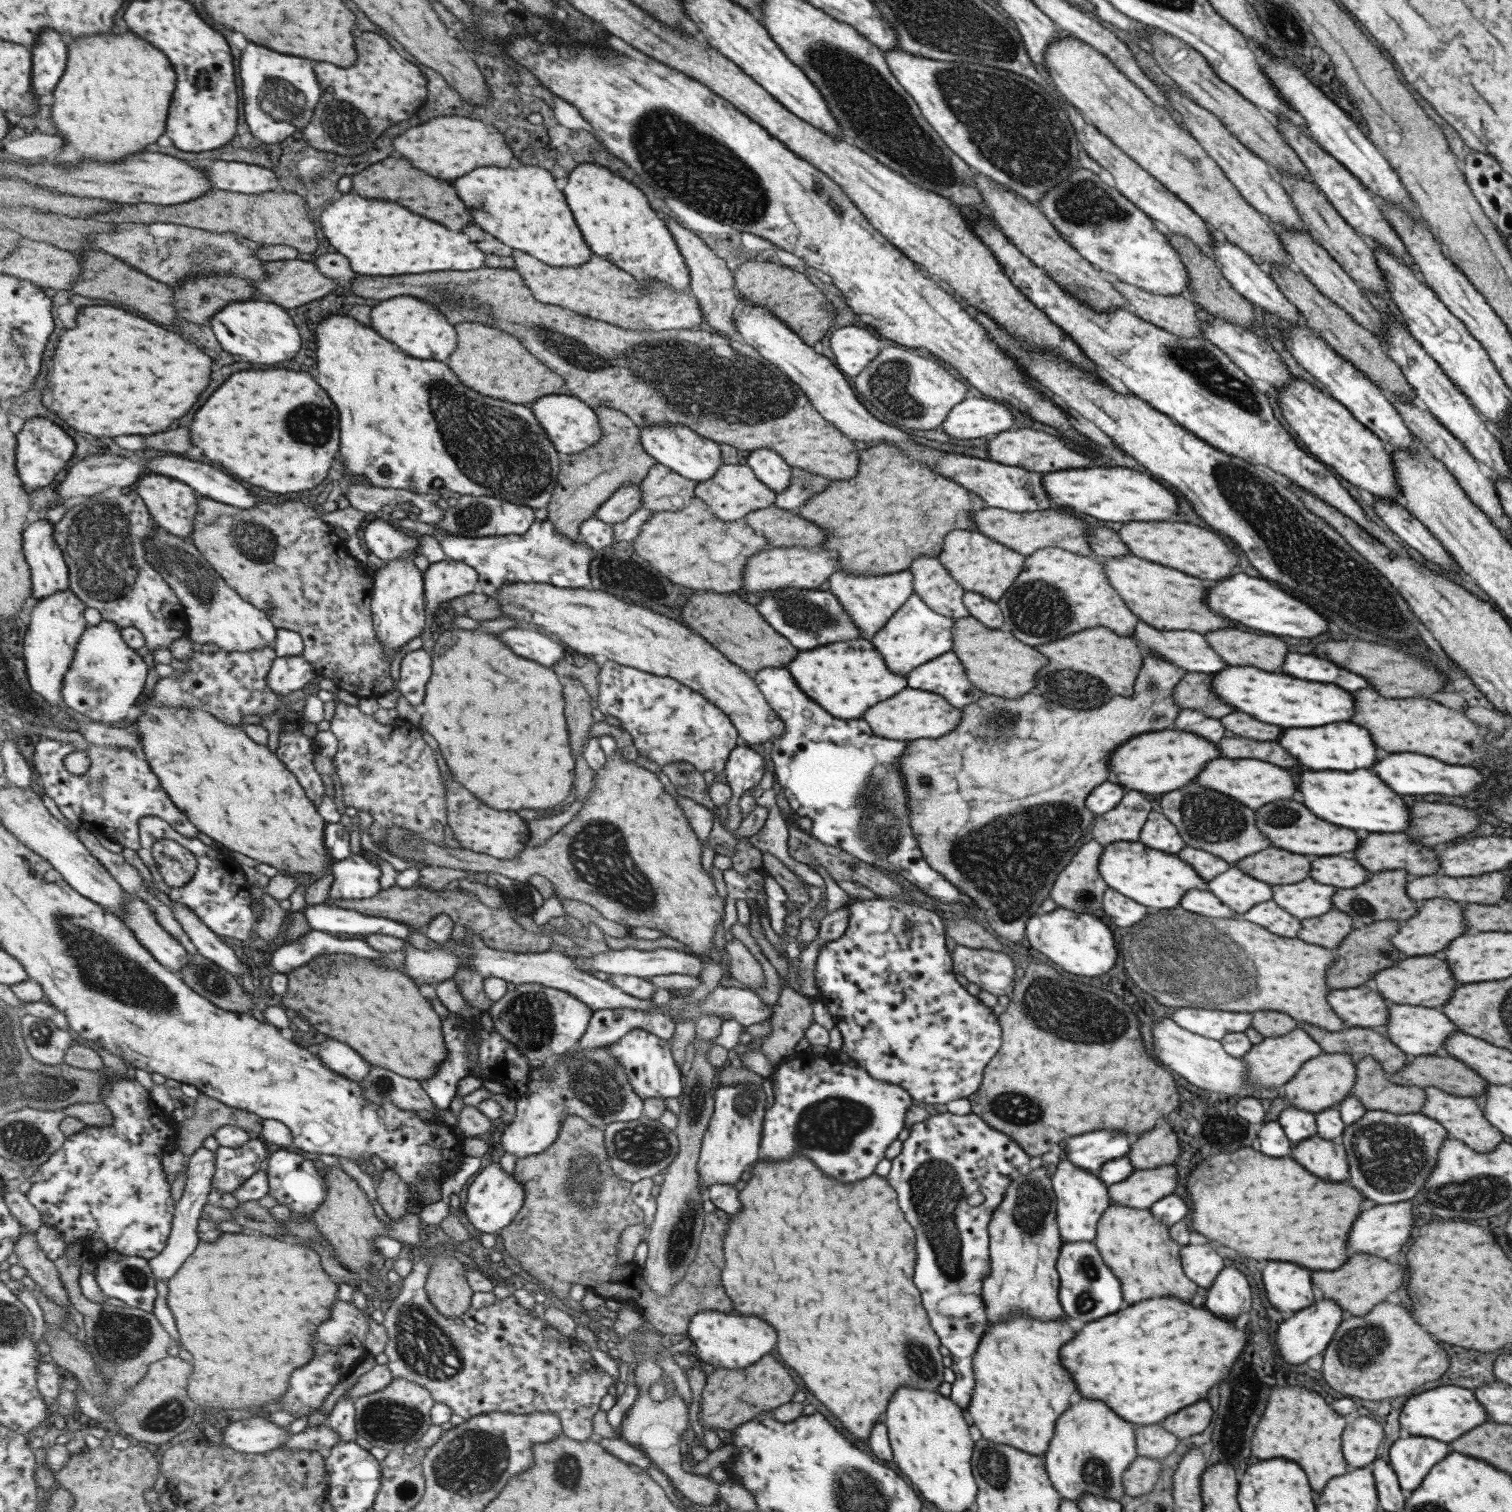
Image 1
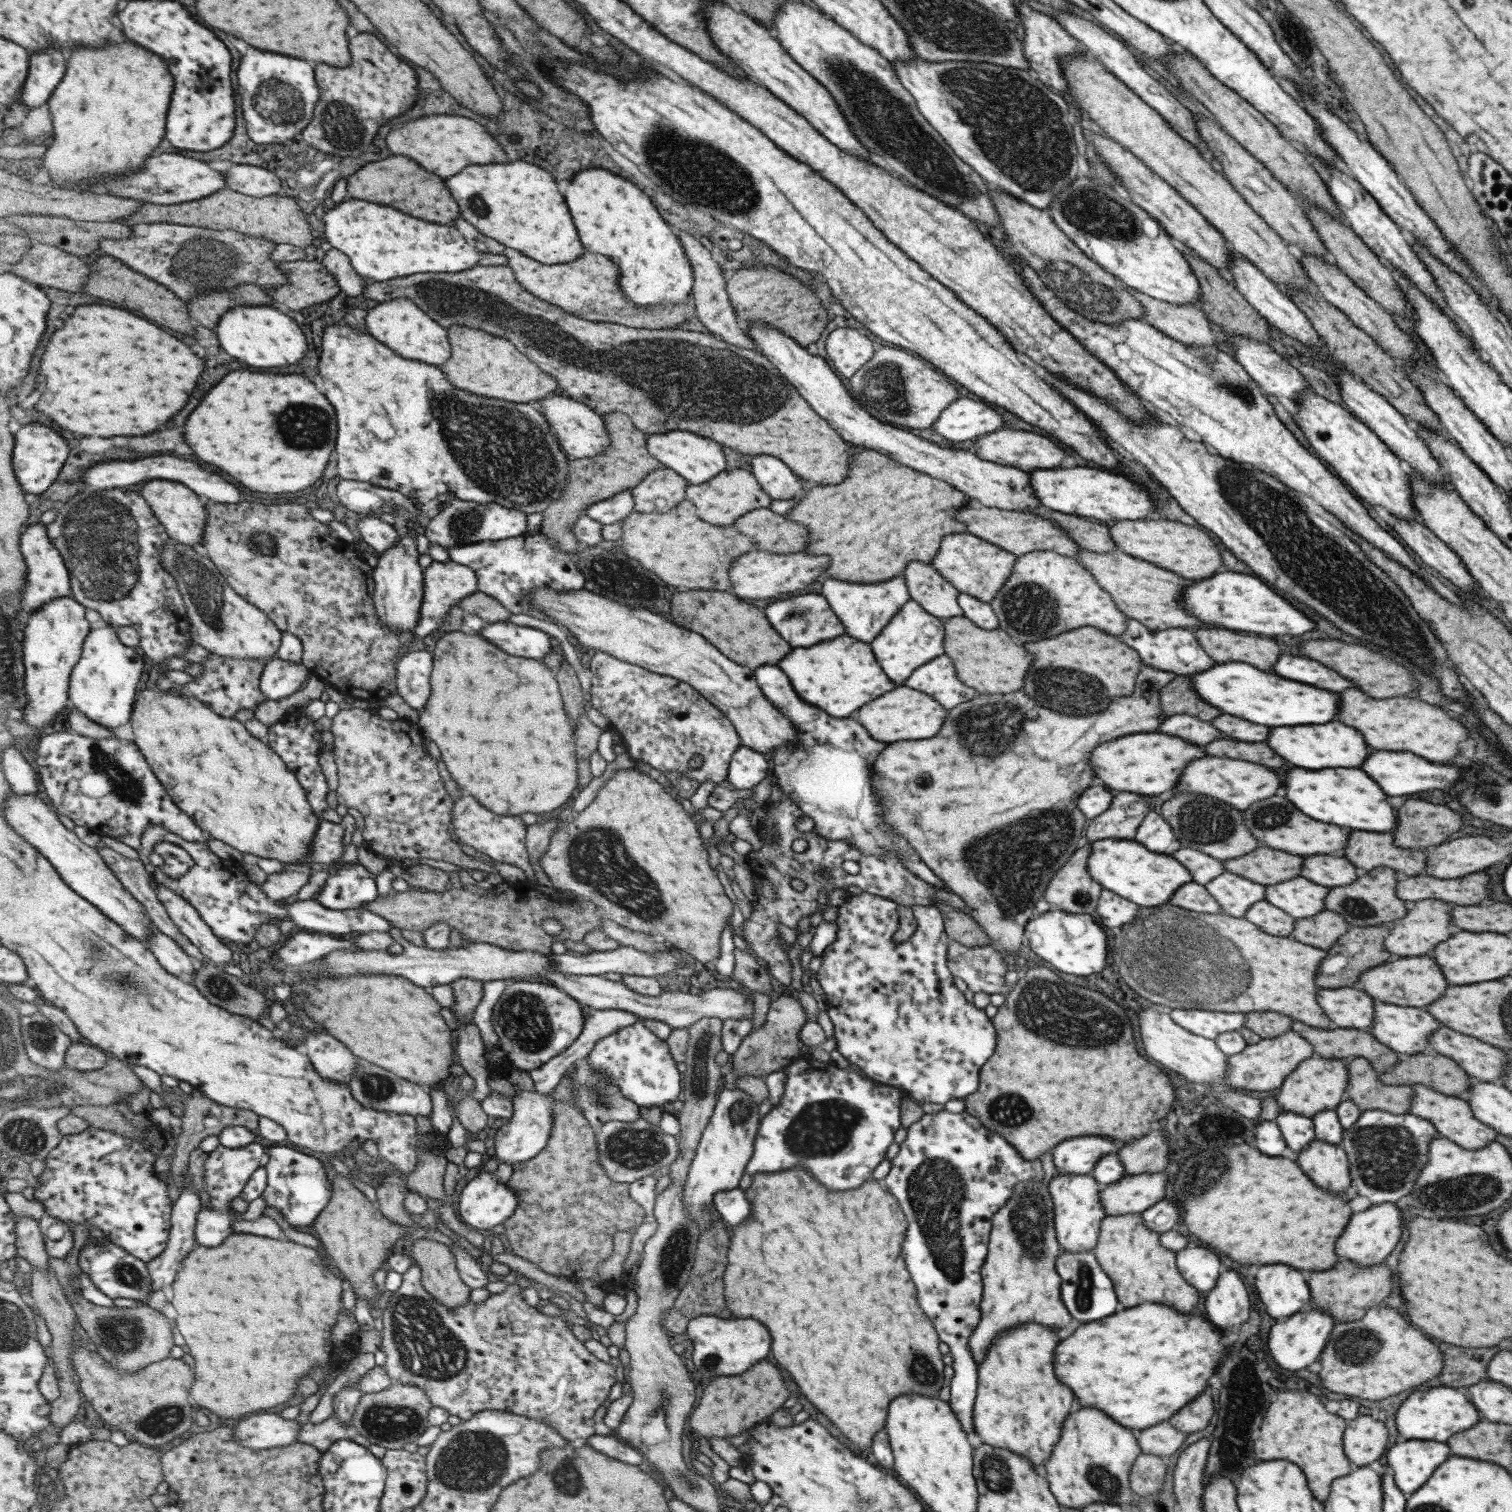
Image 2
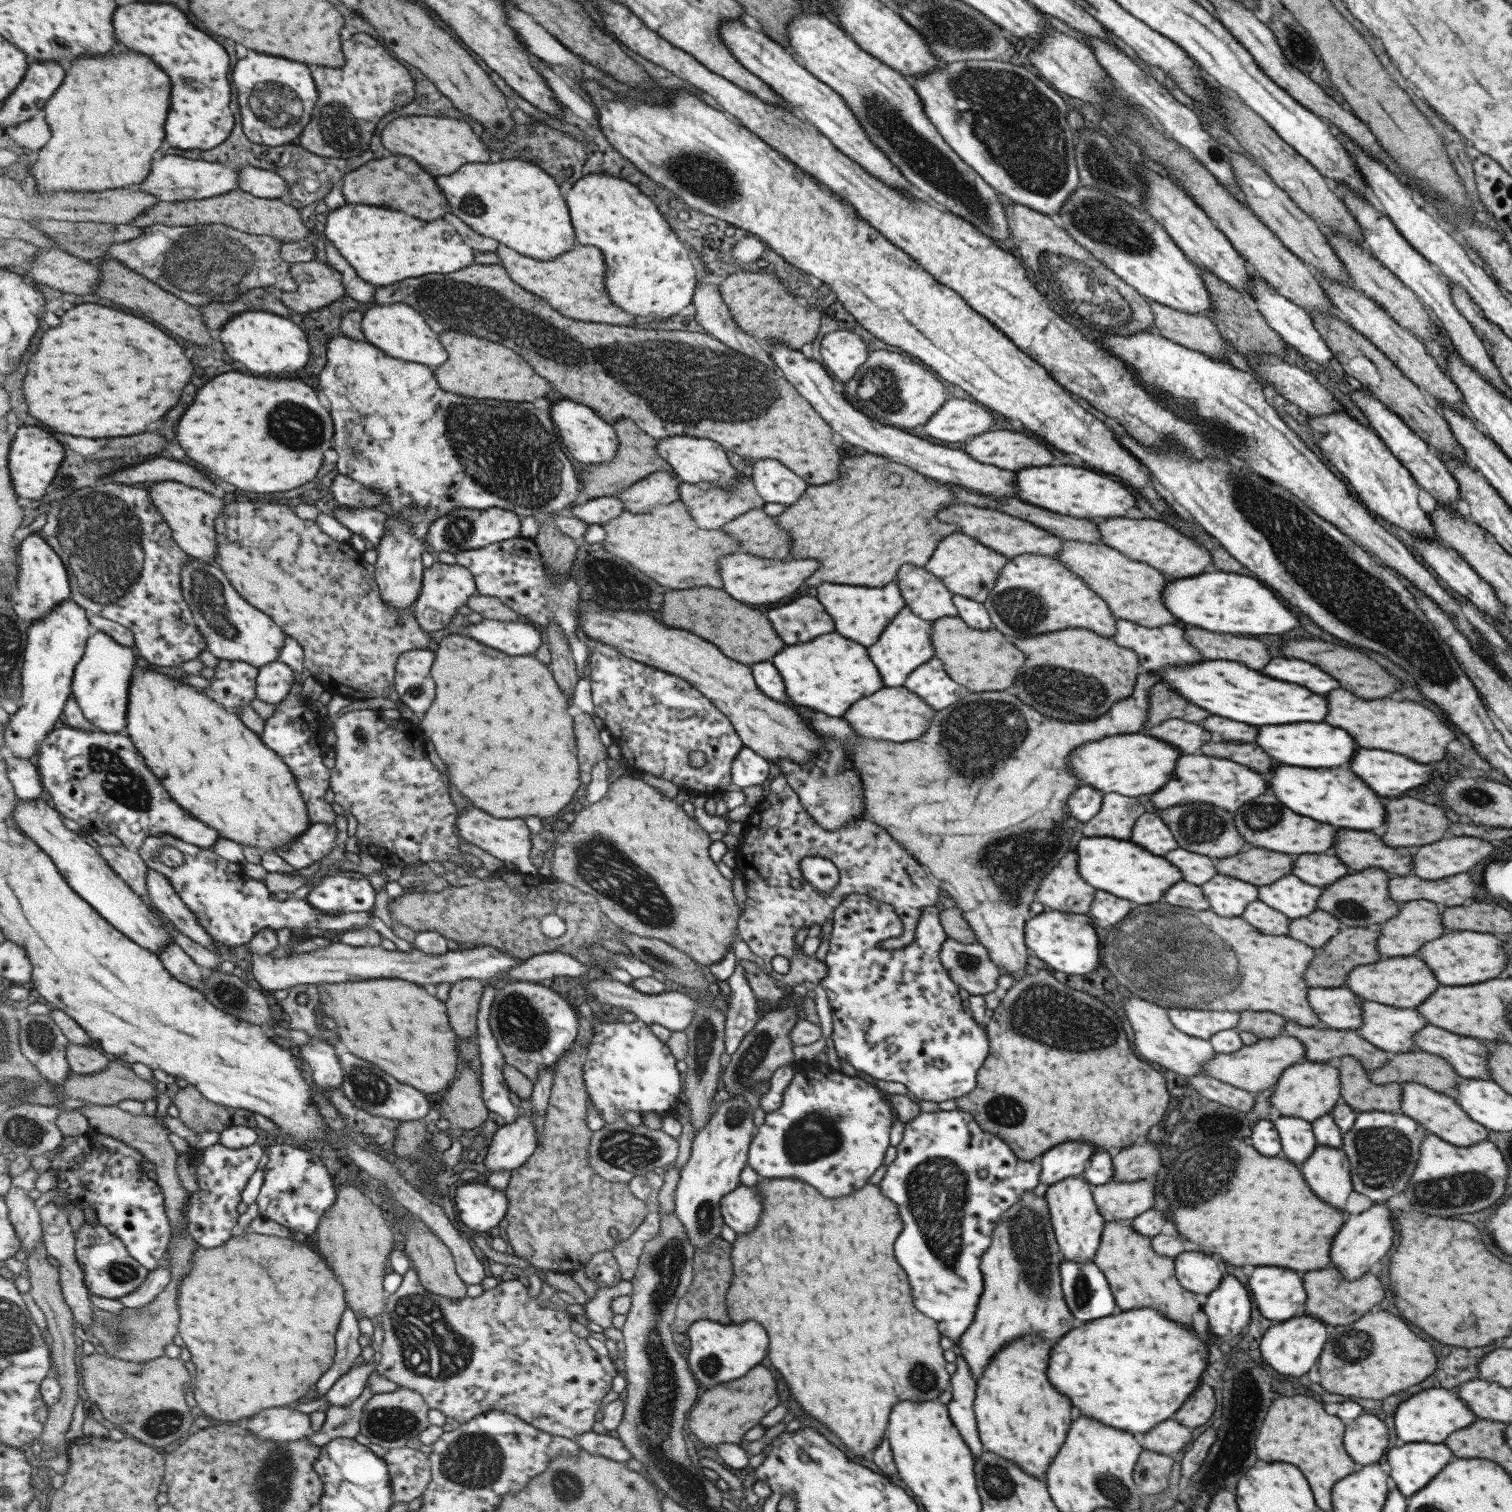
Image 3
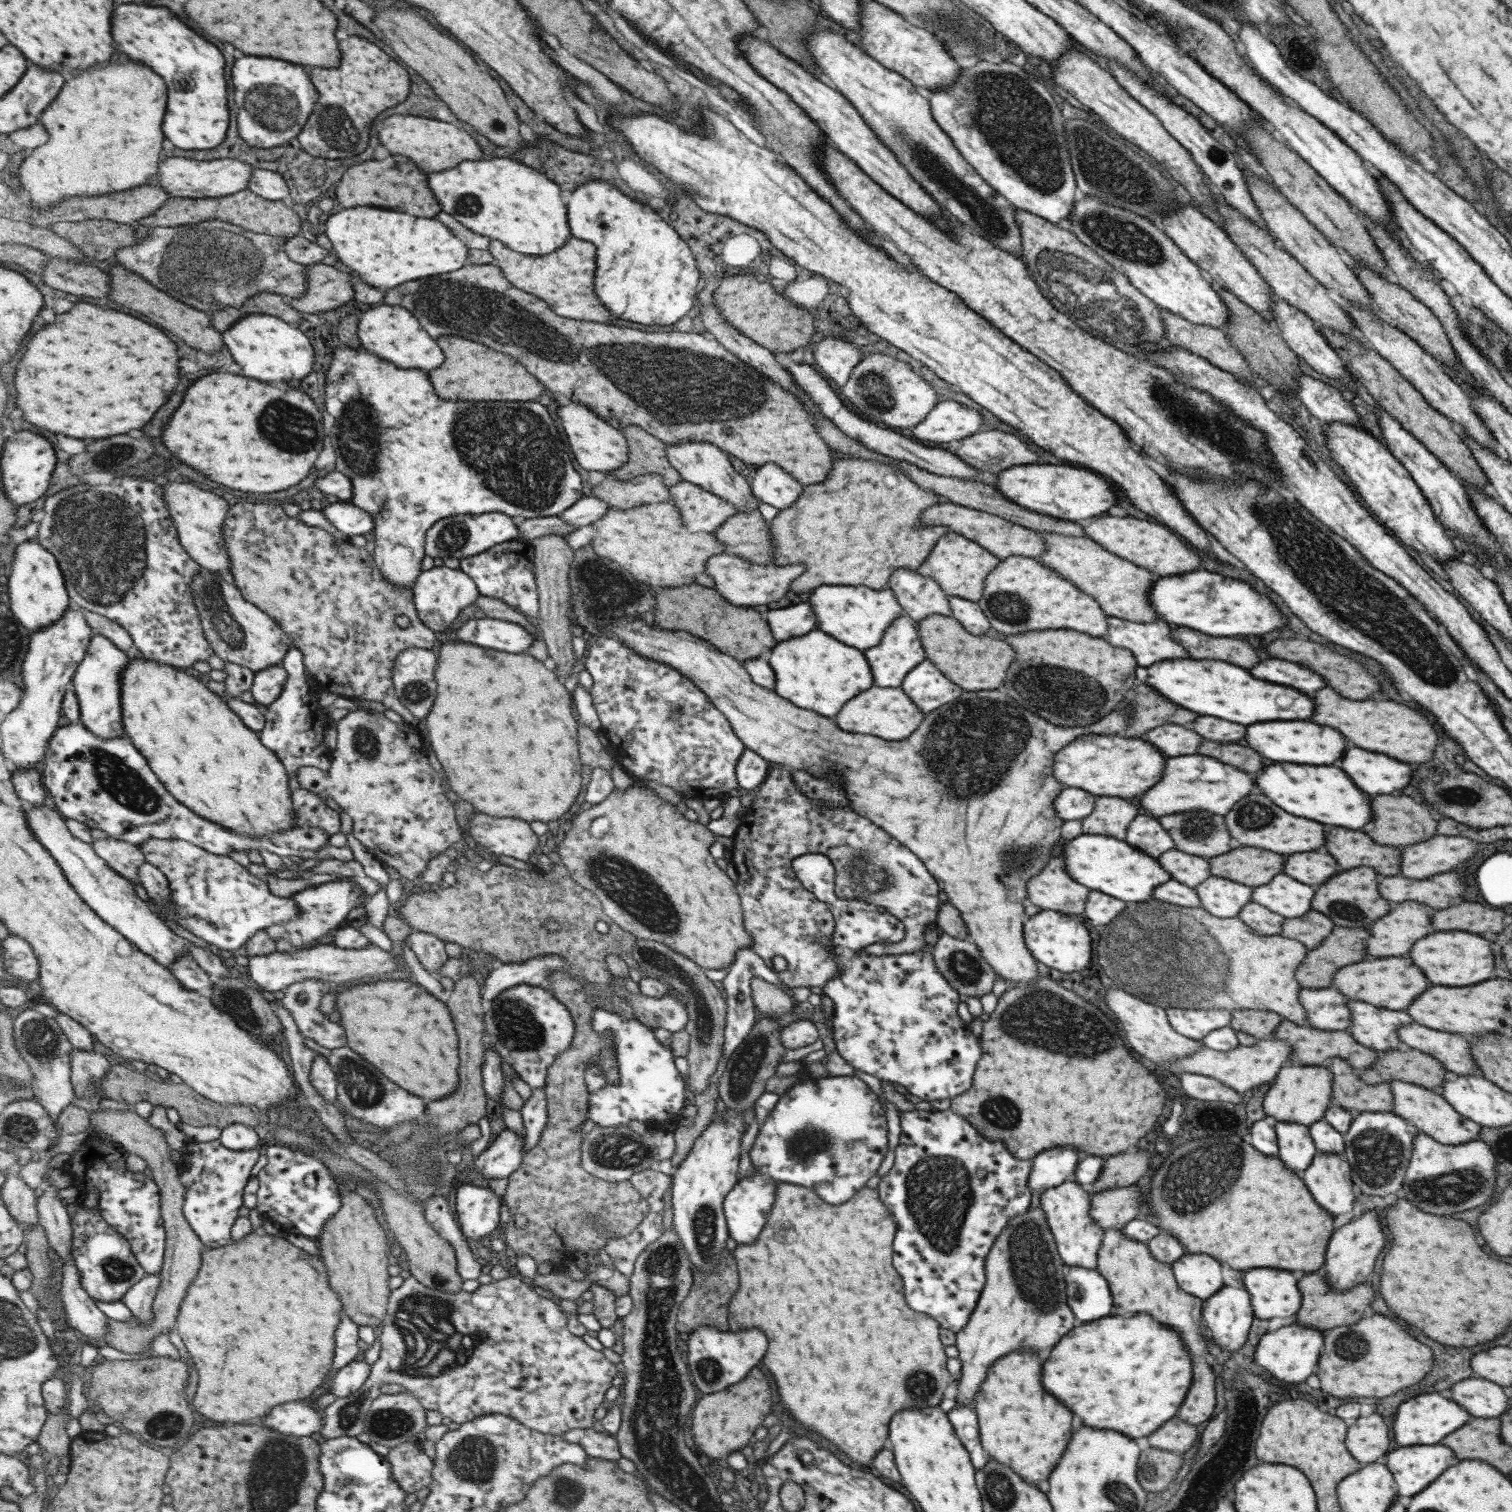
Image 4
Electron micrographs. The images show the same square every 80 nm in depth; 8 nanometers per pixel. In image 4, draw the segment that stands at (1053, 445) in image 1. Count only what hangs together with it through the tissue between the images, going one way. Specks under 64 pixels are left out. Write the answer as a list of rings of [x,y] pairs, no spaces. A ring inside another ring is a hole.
[[[979,430],[970,434],[965,438],[961,438],[961,445],[953,452],[964,463],[971,465],[977,474],[992,473],[999,474],[1001,470],[1005,470],[1012,466],[1023,464],[1035,464],[1039,460],[1039,456],[1025,442],[1021,442],[1019,438],[1006,432],[999,430],[991,430],[991,432]]]

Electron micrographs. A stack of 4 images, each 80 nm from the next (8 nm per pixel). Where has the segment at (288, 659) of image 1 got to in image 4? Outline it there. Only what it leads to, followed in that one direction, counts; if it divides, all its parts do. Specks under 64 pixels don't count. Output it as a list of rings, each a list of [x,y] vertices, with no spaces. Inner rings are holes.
[[[282,665],[256,672],[256,680],[251,691],[255,702],[267,707],[274,704],[281,697],[288,679],[289,673]]]

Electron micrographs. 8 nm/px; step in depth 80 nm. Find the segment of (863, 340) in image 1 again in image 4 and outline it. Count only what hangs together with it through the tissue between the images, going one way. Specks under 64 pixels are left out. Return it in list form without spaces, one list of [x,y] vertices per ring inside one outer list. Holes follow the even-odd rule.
[[[831,336],[816,344],[812,350],[815,366],[825,380],[833,380],[836,385],[846,383],[853,367],[860,361],[861,355],[855,344],[844,336]]]

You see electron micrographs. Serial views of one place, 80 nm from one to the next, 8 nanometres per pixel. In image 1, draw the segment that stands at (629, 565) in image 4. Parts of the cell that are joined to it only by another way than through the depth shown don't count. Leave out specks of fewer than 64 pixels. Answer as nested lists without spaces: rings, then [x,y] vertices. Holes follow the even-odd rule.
[[[696,497],[683,510],[654,512],[652,519],[644,524],[640,536],[639,540],[634,541],[636,551],[673,582],[689,586],[695,592],[726,594],[742,588],[746,560],[764,550],[768,544],[759,533],[746,525],[744,519],[721,520],[710,511],[705,500]]]

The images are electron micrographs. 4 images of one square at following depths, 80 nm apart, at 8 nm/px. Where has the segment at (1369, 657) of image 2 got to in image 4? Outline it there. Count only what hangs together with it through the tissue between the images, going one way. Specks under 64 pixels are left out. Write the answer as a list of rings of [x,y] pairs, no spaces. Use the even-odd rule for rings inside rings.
[[[1297,638],[1295,640],[1273,640],[1267,644],[1266,650],[1271,658],[1281,658],[1281,660],[1297,662],[1297,664],[1317,672],[1319,676],[1325,678],[1325,682],[1331,688],[1335,688],[1335,692],[1339,692],[1345,698],[1367,700],[1371,699],[1373,694],[1379,692],[1377,678],[1373,674],[1369,674],[1361,664],[1349,658],[1349,656],[1337,654],[1319,643],[1309,642],[1309,640],[1297,640]]]

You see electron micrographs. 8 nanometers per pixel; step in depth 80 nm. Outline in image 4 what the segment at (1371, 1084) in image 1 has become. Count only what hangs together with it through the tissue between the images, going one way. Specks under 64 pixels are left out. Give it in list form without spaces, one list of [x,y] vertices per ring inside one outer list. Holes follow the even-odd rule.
[[[1341,1058],[1329,1059],[1323,1066],[1329,1069],[1332,1076],[1332,1091],[1331,1102],[1337,1103],[1341,1108],[1356,1114],[1359,1112],[1391,1112],[1393,1099],[1391,1098],[1392,1092],[1390,1091],[1390,1084],[1365,1084],[1365,1081],[1360,1079],[1358,1071],[1350,1066],[1346,1060]]]

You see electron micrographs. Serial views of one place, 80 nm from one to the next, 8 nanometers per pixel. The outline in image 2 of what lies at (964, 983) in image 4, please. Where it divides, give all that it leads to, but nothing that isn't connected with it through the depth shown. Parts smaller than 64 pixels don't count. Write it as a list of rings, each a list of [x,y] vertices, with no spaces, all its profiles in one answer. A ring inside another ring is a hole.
[[[949,940],[945,960],[951,976],[961,978],[971,992],[1005,996],[1011,989],[1003,976],[1013,964],[1003,960],[989,945],[963,946]]]

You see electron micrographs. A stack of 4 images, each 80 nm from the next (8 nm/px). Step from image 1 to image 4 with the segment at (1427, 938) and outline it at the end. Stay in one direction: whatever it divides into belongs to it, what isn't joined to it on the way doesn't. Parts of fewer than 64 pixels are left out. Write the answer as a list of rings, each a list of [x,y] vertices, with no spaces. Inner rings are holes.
[[[1417,902],[1398,903],[1383,918],[1375,920],[1367,938],[1367,954],[1371,956],[1401,956],[1407,954],[1411,944],[1427,936],[1431,928],[1429,908]]]

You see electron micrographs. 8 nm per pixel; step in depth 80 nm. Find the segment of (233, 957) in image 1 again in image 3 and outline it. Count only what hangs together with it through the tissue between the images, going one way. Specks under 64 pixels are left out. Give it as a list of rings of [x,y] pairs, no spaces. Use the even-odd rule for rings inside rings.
[[[149,868],[148,889],[152,901],[177,929],[201,946],[218,952],[217,944],[219,943],[215,942],[205,927],[202,927],[198,916],[188,907],[164,874]]]

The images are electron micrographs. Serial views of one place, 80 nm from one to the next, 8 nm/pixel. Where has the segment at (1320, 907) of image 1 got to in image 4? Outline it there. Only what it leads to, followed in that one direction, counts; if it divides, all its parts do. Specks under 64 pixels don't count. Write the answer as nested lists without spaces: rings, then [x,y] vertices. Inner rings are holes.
[[[1277,874],[1267,883],[1252,887],[1250,900],[1284,919],[1297,918],[1309,910],[1313,888],[1285,874]]]

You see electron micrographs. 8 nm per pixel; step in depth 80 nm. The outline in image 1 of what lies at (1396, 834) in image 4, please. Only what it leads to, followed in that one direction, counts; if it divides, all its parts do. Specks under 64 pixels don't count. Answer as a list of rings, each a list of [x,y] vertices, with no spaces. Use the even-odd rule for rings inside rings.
[[[1417,802],[1409,806],[1409,810],[1407,836],[1425,846],[1465,836],[1481,824],[1481,816],[1477,812],[1451,804]]]

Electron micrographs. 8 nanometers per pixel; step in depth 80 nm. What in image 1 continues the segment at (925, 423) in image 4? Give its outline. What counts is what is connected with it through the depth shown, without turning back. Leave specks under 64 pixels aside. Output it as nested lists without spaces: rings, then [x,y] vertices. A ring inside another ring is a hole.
[[[964,398],[948,412],[941,428],[945,434],[959,440],[986,439],[997,432],[1014,428],[1015,417],[1005,403],[985,398]]]

